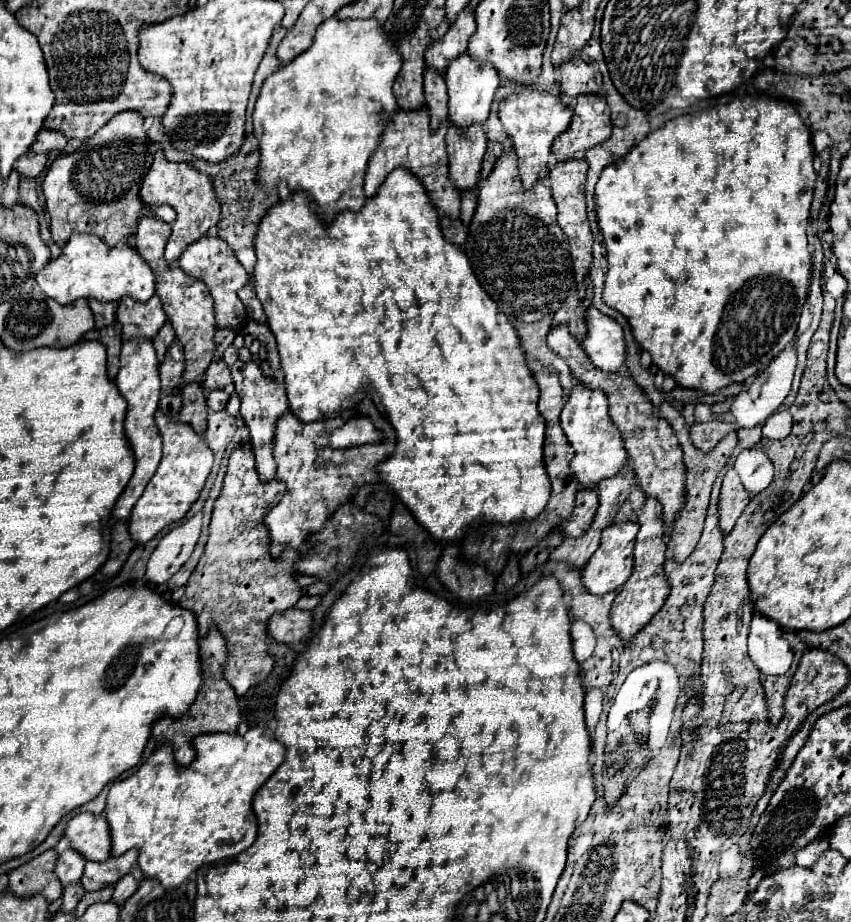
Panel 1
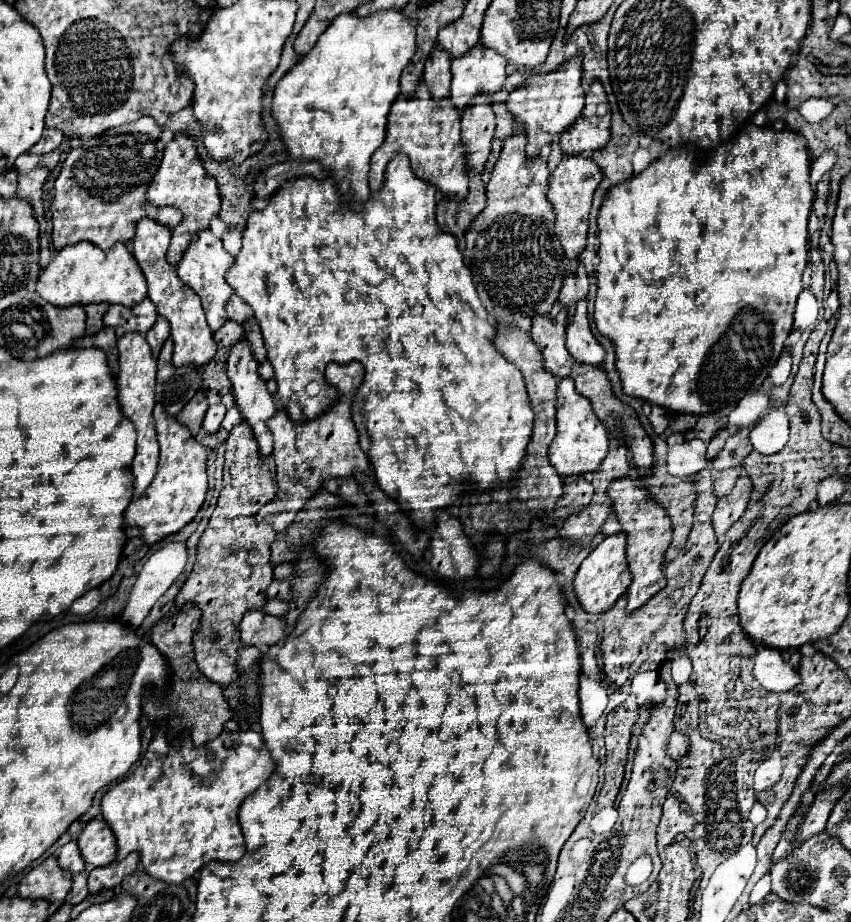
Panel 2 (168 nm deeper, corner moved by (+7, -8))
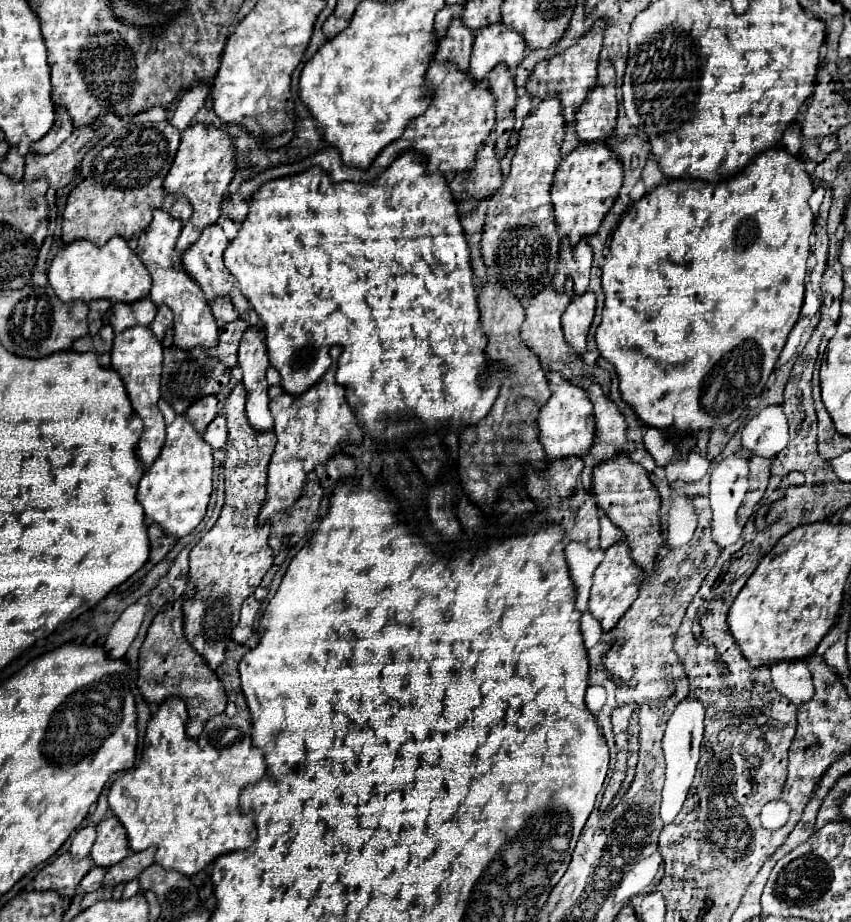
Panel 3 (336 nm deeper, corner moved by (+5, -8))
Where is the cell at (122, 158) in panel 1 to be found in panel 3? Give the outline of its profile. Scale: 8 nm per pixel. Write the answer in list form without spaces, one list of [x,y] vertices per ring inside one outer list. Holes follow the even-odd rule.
[[[167,120],[159,124],[131,124],[111,130],[99,140],[97,146],[85,154],[79,170],[79,184],[67,198],[67,208],[63,212],[63,242],[69,244],[87,238],[103,246],[113,236],[129,240],[135,232],[141,232],[151,222],[153,210],[165,204],[167,192],[163,190],[163,180],[179,148],[179,140],[179,130]]]

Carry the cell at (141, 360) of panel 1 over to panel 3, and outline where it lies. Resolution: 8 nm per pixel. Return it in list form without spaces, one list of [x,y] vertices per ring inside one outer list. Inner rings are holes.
[[[133,326],[131,330],[123,330],[123,334],[115,336],[113,348],[111,348],[111,366],[121,376],[125,390],[129,394],[129,400],[133,404],[133,410],[145,424],[139,440],[139,458],[143,460],[145,466],[151,466],[155,462],[165,442],[165,422],[163,422],[163,414],[157,408],[157,400],[161,396],[159,394],[161,362],[163,362],[163,346],[153,336],[149,326]]]

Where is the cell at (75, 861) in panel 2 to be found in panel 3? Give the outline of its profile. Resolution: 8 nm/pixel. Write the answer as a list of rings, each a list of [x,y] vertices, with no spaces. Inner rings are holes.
[[[93,824],[81,828],[81,830],[75,834],[73,842],[71,842],[71,850],[69,850],[69,852],[73,854],[73,858],[85,858],[85,856],[89,856],[95,838],[97,838],[97,834],[95,834],[95,826],[93,826]]]

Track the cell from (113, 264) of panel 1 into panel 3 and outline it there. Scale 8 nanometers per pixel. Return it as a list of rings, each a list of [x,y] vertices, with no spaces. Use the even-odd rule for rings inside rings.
[[[113,236],[105,246],[75,240],[59,250],[49,266],[49,286],[63,302],[91,302],[97,298],[107,298],[111,302],[135,302],[151,292],[151,276],[147,274],[141,258],[129,248],[127,240]]]

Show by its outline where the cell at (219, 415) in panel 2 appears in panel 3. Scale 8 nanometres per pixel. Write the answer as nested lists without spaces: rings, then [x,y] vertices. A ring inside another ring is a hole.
[[[219,414],[205,430],[203,434],[205,442],[209,446],[213,446],[213,450],[219,450],[219,448],[225,448],[225,442],[227,442],[227,426],[225,426],[225,416]]]

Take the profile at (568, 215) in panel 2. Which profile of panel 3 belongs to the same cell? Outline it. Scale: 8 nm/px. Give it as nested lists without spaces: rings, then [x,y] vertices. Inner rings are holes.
[[[581,142],[571,154],[561,160],[559,170],[555,172],[555,186],[551,190],[555,220],[575,246],[583,236],[595,232],[613,202],[619,196],[619,188],[623,184],[623,164],[615,158],[615,152],[605,142]]]

